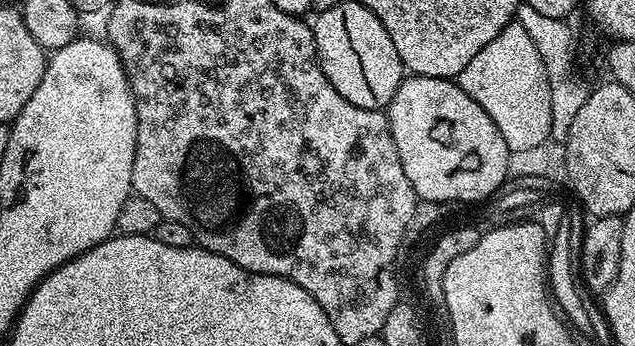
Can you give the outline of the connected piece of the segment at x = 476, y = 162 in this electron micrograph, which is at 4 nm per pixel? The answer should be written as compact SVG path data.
M409 75L401 80L395 97L388 105L387 114L391 125L391 137L395 137L395 149L399 149L399 161L403 161L403 173L407 173L407 181L411 181L418 200L424 202L453 202L456 205L462 205L462 203L473 203L476 199L485 199L488 195L490 197L496 196L502 190L501 182L506 182L507 179L507 165L510 154L507 141L503 139L502 133L496 128L495 122L487 115L486 110L474 98L469 97L457 81L440 79L439 77Z

